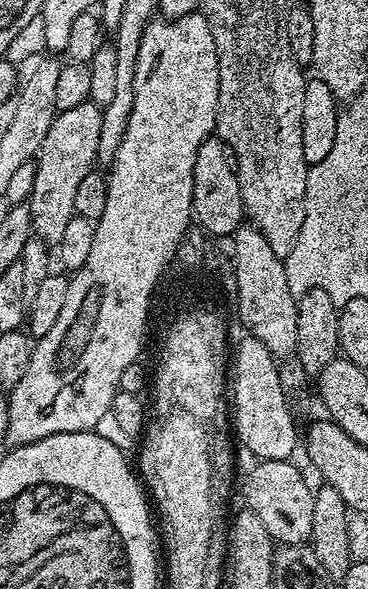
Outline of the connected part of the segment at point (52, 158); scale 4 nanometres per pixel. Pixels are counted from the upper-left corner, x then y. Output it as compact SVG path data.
M88 101L84 104L76 104L76 108L60 110L54 116L48 134L44 136L42 146L36 155L35 184L28 203L31 212L31 224L33 233L47 244L57 244L64 237L64 231L68 220L75 216L74 205L76 204L76 191L78 185L88 176L88 172L95 169L98 162L98 149L100 148L100 120L102 112L96 103Z

